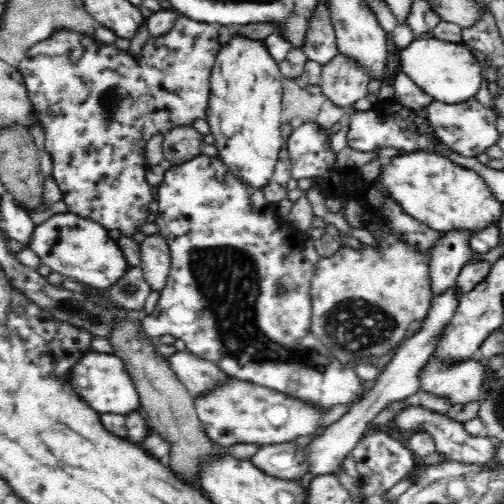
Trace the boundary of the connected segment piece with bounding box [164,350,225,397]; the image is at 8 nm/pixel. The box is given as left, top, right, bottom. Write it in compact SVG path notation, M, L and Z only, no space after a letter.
M188 350L178 351L164 359L193 397L224 378L225 372L220 367L212 361L194 356Z

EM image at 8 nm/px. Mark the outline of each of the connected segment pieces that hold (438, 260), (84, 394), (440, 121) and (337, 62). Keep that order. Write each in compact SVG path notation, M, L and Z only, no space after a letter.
M468 229L452 230L441 234L438 242L431 248L431 287L435 294L454 286L460 271L474 255L470 237L474 231Z
M95 350L82 354L68 370L67 380L76 391L76 396L97 413L128 414L128 412L139 410L140 398L135 384L123 359L115 354L99 353Z
M472 98L468 102L460 104L446 104L444 102L434 102L427 106L428 120L433 126L433 131L437 138L441 140L452 151L468 157L482 157L486 148L494 146L500 134L496 128L498 116L492 108L486 108L477 98Z
M338 53L327 65L323 65L319 85L330 103L349 113L354 102L369 94L367 87L370 81L368 73L360 69L356 61Z

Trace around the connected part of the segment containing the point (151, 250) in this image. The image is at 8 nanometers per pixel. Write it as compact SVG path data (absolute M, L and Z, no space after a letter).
M158 234L150 235L142 242L140 256L144 278L152 289L160 291L167 283L173 261L170 247Z

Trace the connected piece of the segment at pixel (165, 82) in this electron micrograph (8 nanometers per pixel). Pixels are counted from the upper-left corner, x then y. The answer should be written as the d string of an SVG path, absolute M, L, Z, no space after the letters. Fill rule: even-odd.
M180 16L170 34L160 37L159 40L150 36L142 49L142 56L137 59L134 59L128 53L128 50L120 50L114 44L100 43L93 36L89 37L72 29L58 30L50 38L36 43L26 51L24 58L16 67L27 87L27 94L33 104L34 118L45 134L45 150L50 153L53 162L51 176L58 184L62 201L64 201L68 213L74 213L78 217L97 222L108 231L119 230L122 236L128 237L136 234L136 232L140 233L142 224L152 220L153 217L150 215L148 206L152 204L152 200L156 200L156 188L152 190L152 186L146 182L146 170L148 170L148 168L144 168L146 143L157 133L165 134L173 128L190 125L190 122L194 122L198 118L204 118L205 110L208 108L211 70L222 47L220 41L218 41L219 28L220 25L206 25Z

